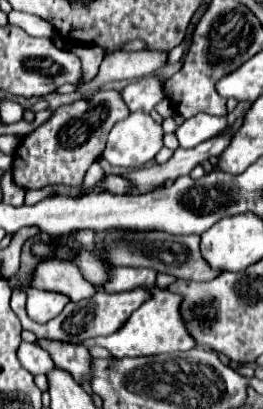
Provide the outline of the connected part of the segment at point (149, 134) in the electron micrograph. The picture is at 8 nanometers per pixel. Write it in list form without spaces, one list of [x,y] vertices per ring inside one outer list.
[[[132,112],[126,120],[116,122],[108,134],[104,158],[112,166],[138,168],[150,162],[162,144],[162,126],[146,112]]]

